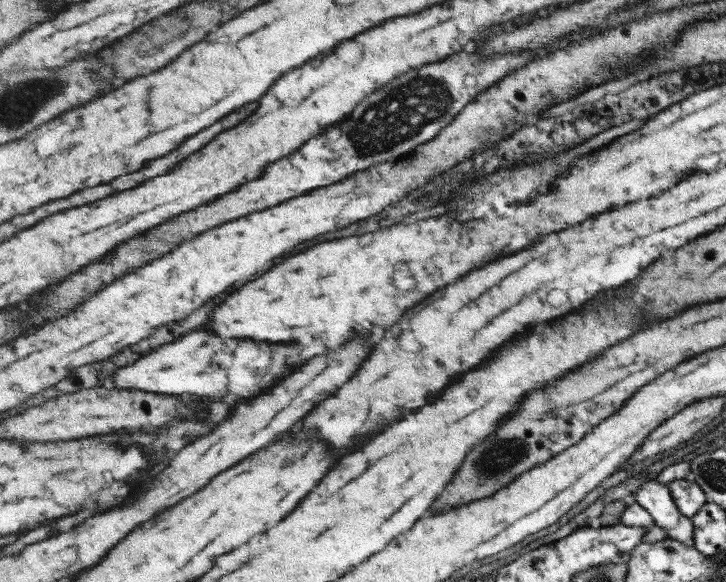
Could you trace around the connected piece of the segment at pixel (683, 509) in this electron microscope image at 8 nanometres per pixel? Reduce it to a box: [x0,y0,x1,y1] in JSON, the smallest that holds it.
[668,478,708,520]

